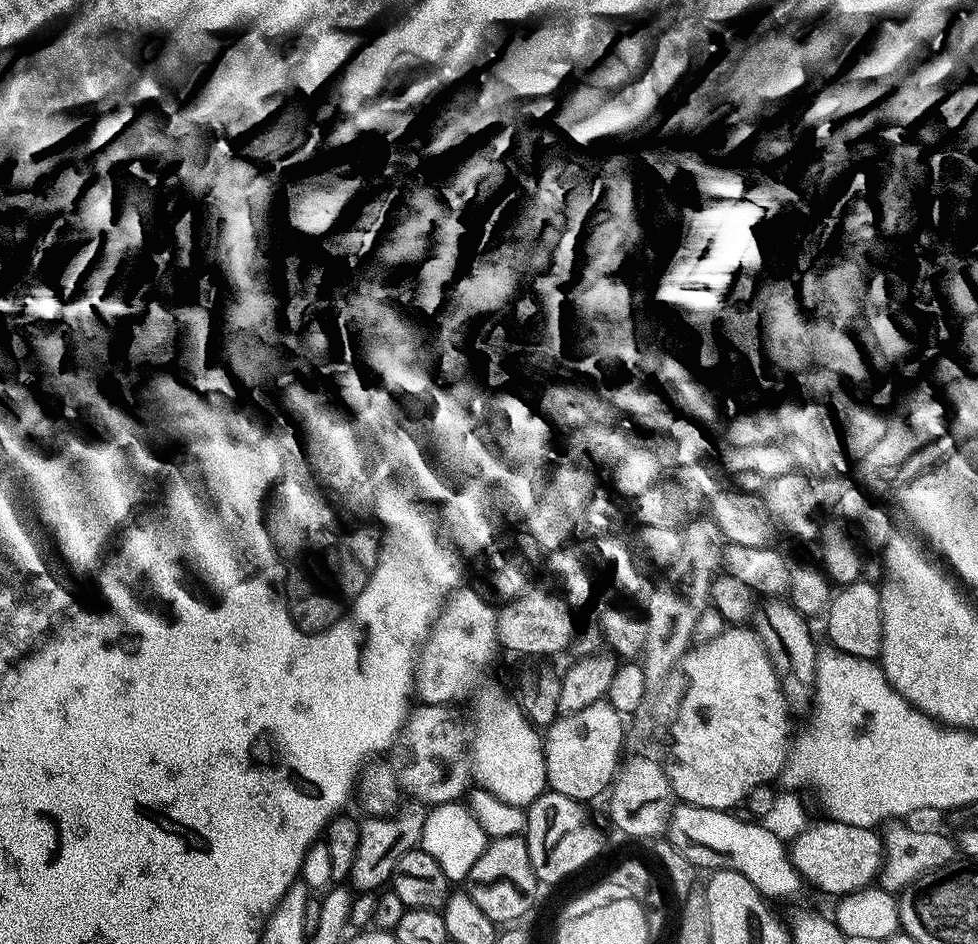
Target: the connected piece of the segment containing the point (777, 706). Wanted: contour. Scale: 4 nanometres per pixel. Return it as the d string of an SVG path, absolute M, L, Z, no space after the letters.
M728 626L725 631L714 638L713 641L705 644L696 644L685 652L678 665L678 676L684 679L684 689L680 692L680 697L676 700L676 705L672 708L672 717L668 720L668 760L666 759L666 771L668 781L672 783L673 793L683 803L702 806L703 808L713 808L714 810L732 810L735 804L743 805L748 799L750 790L754 786L772 784L773 781L783 773L784 765L788 763L788 754L794 739L793 721L790 719L789 708L784 700L783 690L780 687L780 679L776 676L775 667L771 664L768 651L759 636L748 626Z

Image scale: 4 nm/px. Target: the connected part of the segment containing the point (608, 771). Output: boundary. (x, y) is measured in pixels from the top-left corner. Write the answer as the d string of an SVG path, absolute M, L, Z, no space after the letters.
M607 699L586 706L586 710L578 710L557 716L555 722L546 730L544 740L544 757L546 758L547 787L558 794L566 794L566 798L574 798L581 802L589 802L595 796L603 797L611 789L618 769L621 767L620 751L624 748L624 732L626 736L625 717Z

